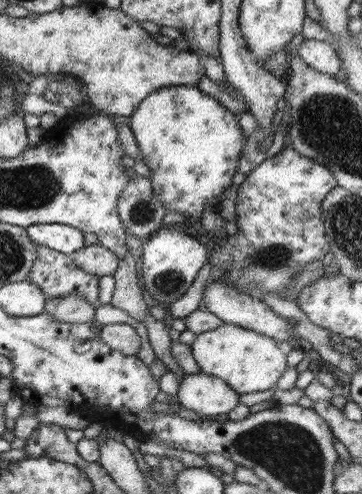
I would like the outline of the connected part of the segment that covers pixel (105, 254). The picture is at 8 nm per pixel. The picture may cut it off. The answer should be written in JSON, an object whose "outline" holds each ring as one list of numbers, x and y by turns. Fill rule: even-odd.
{"outline":[[98,244,84,246,72,253,71,257,80,270,97,277,113,275,118,268,119,258,116,254]]}

